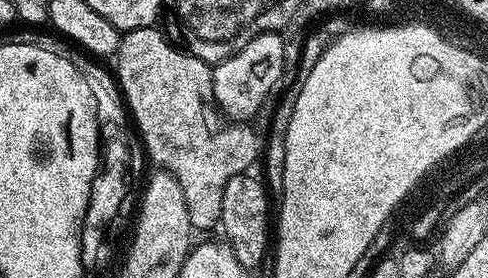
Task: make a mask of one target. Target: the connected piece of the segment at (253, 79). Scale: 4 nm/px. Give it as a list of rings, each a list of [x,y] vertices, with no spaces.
[[[262,32],[239,52],[220,60],[211,69],[213,94],[220,112],[232,122],[251,122],[263,108],[267,95],[279,84],[283,76],[285,47],[279,32]]]

